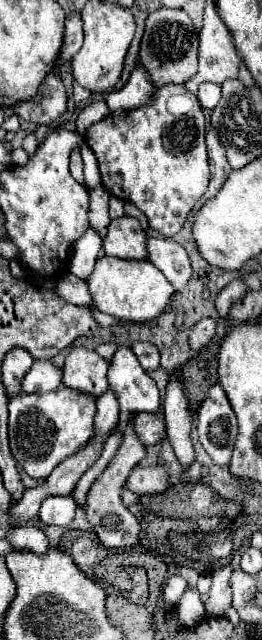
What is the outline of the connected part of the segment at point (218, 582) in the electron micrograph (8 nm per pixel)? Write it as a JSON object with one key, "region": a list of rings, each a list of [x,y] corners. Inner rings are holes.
{"region":[[[221,567],[211,573],[213,583],[211,583],[209,601],[205,603],[209,615],[221,615],[231,605],[231,585],[229,585],[231,573],[233,567]]]}

